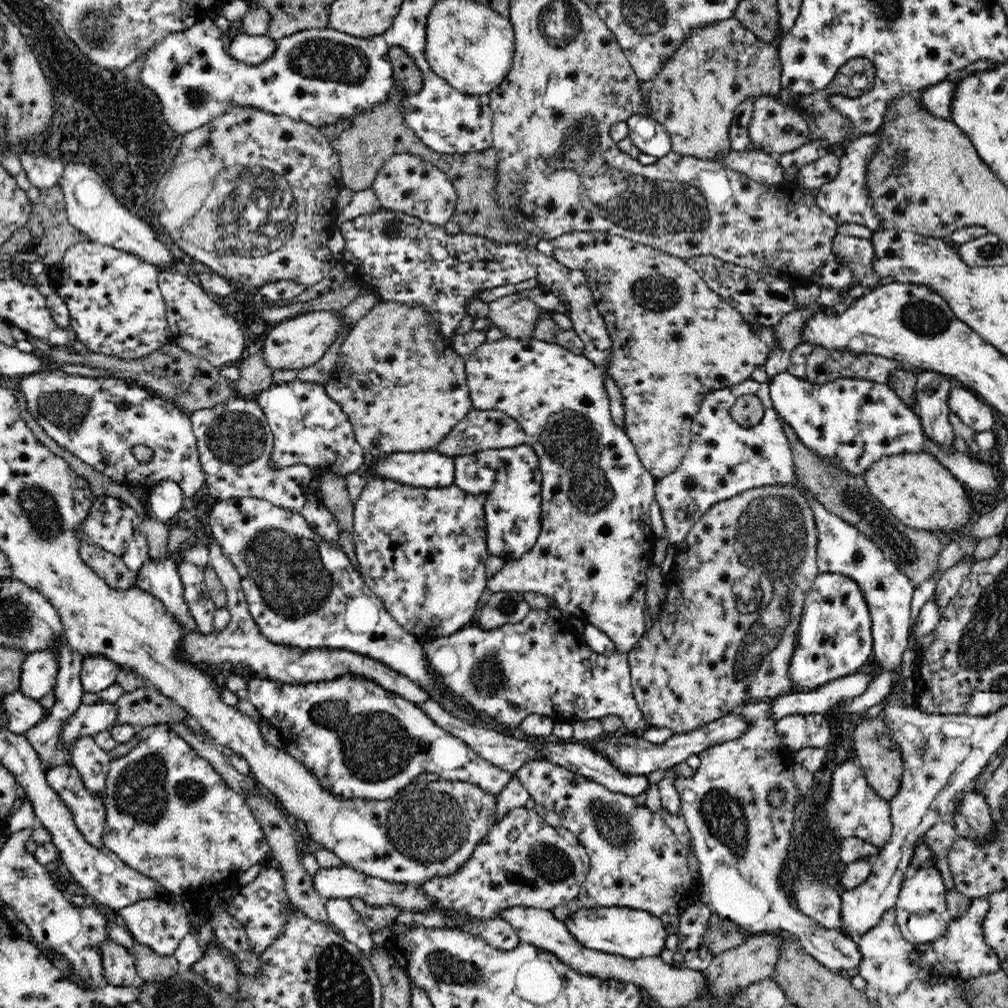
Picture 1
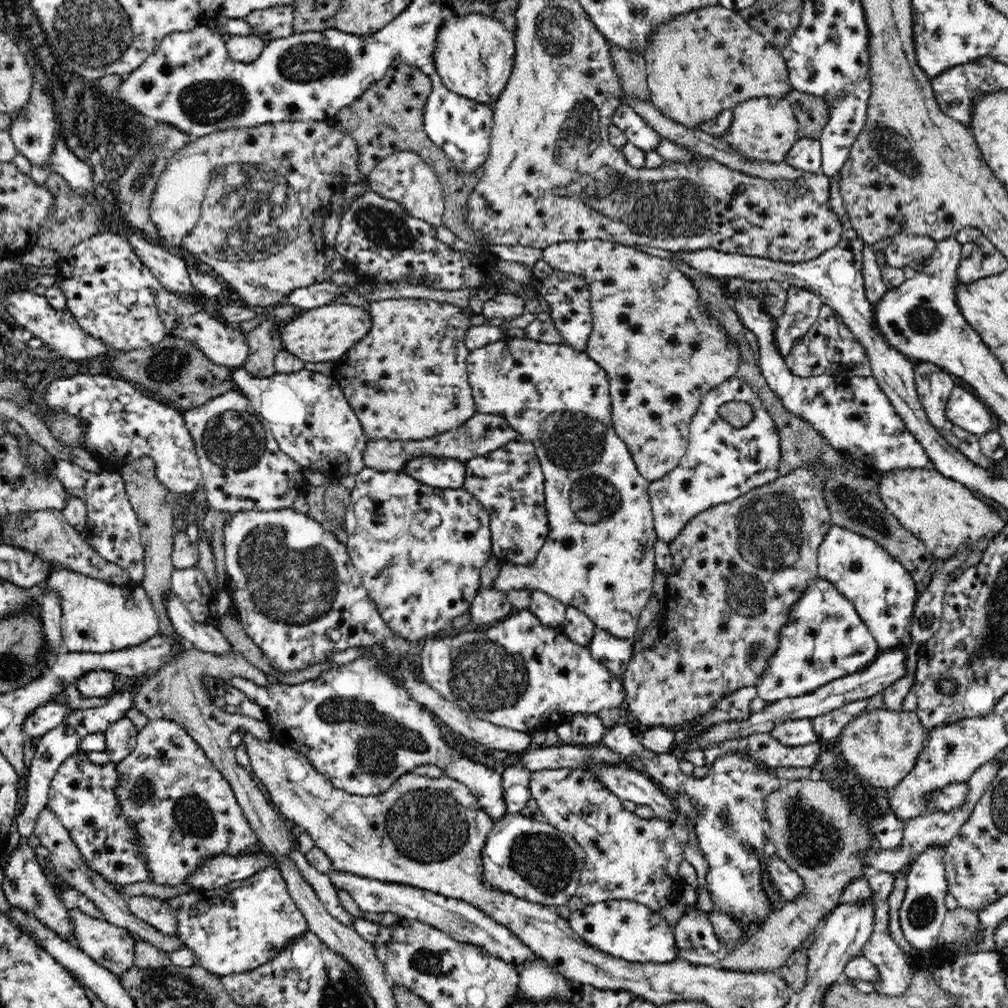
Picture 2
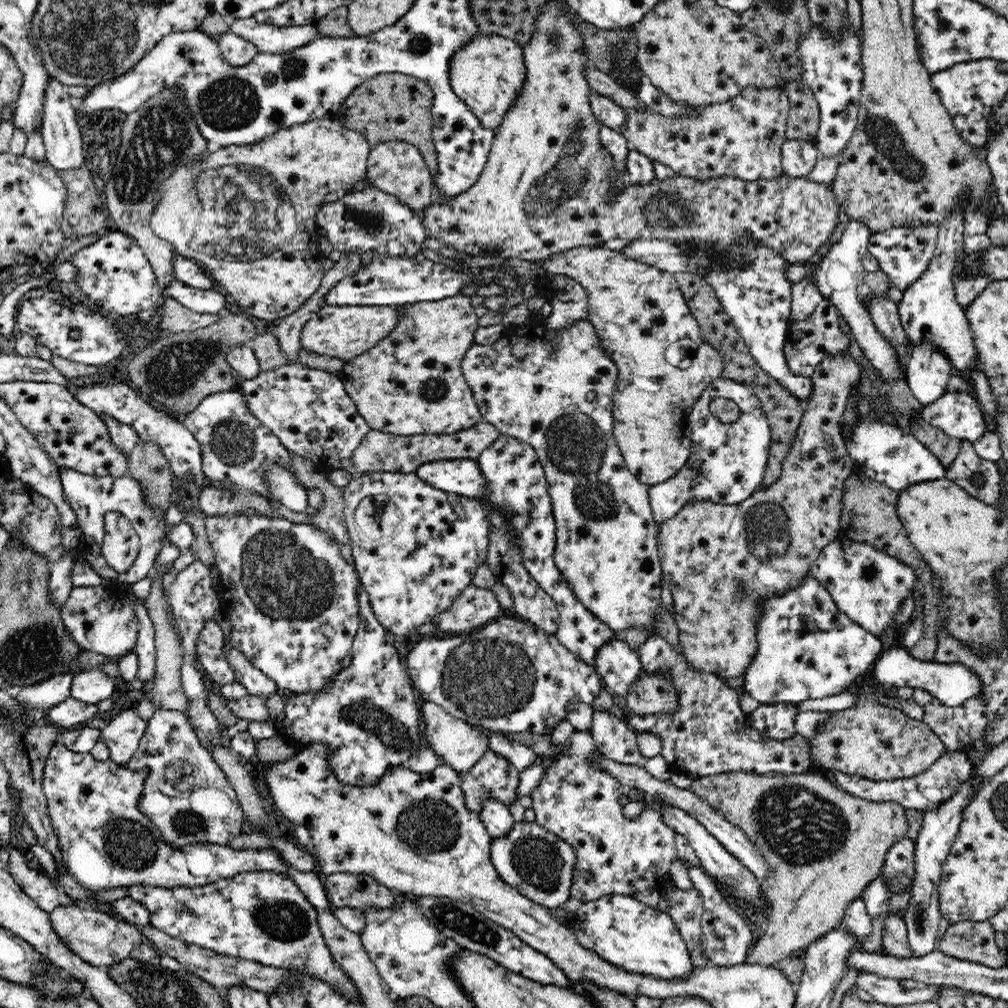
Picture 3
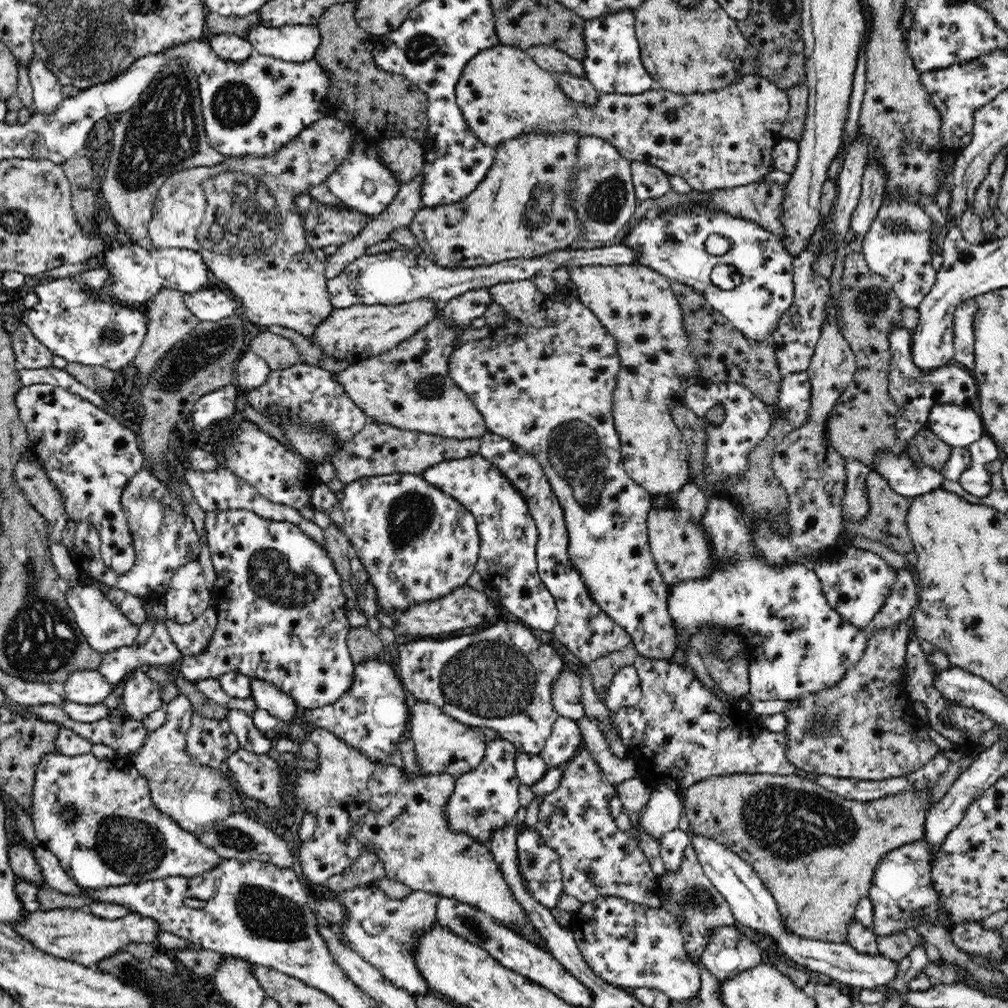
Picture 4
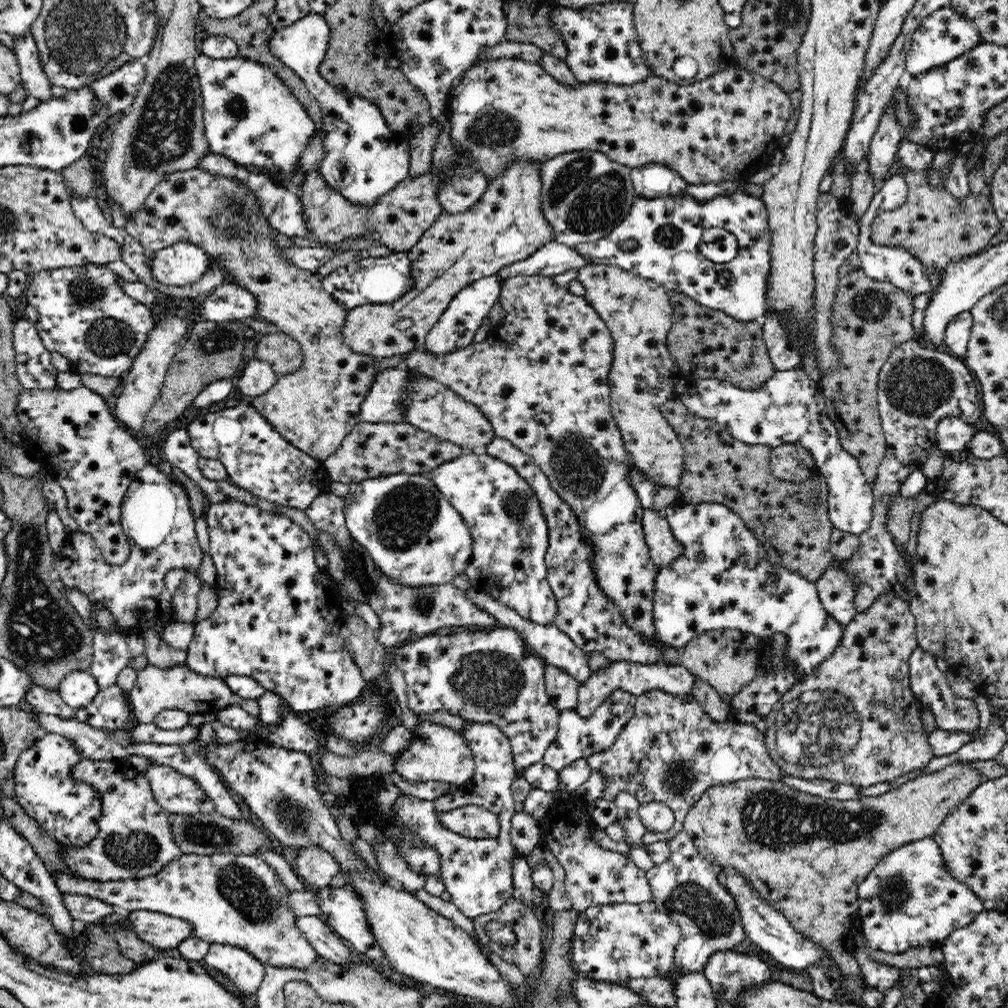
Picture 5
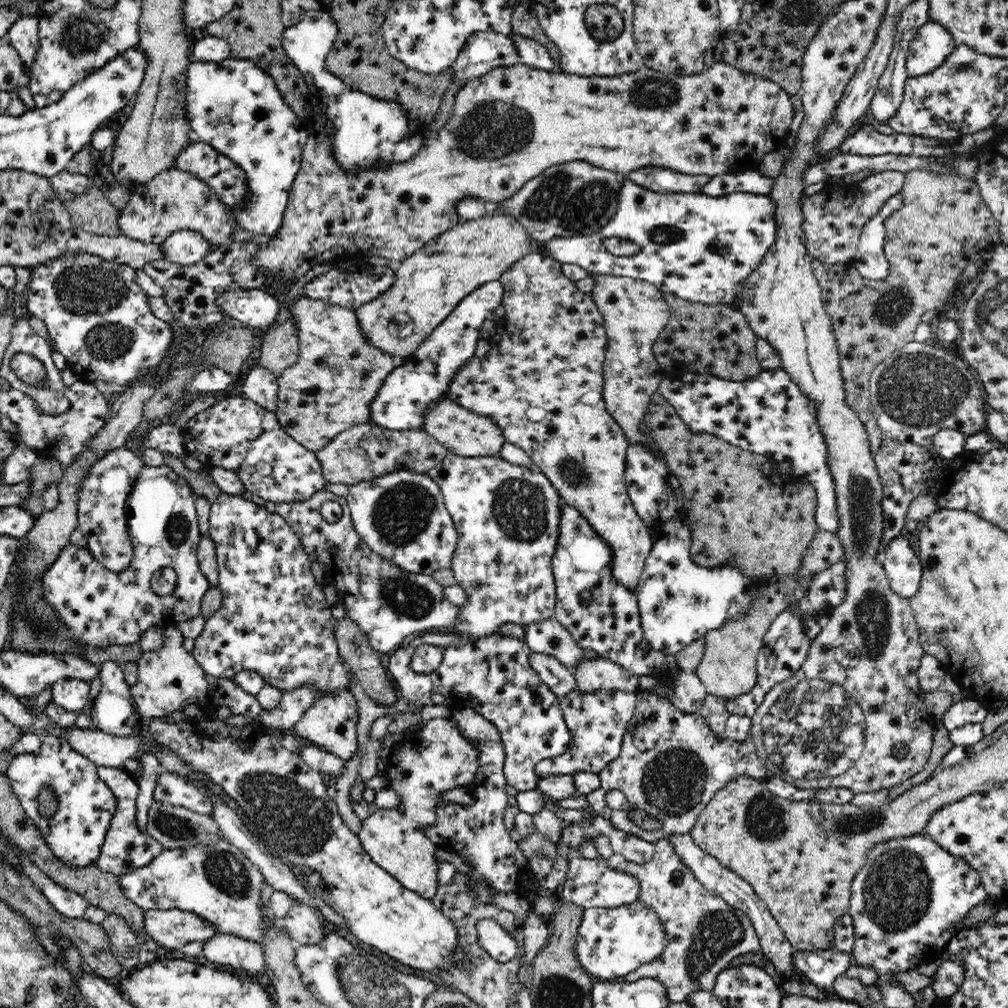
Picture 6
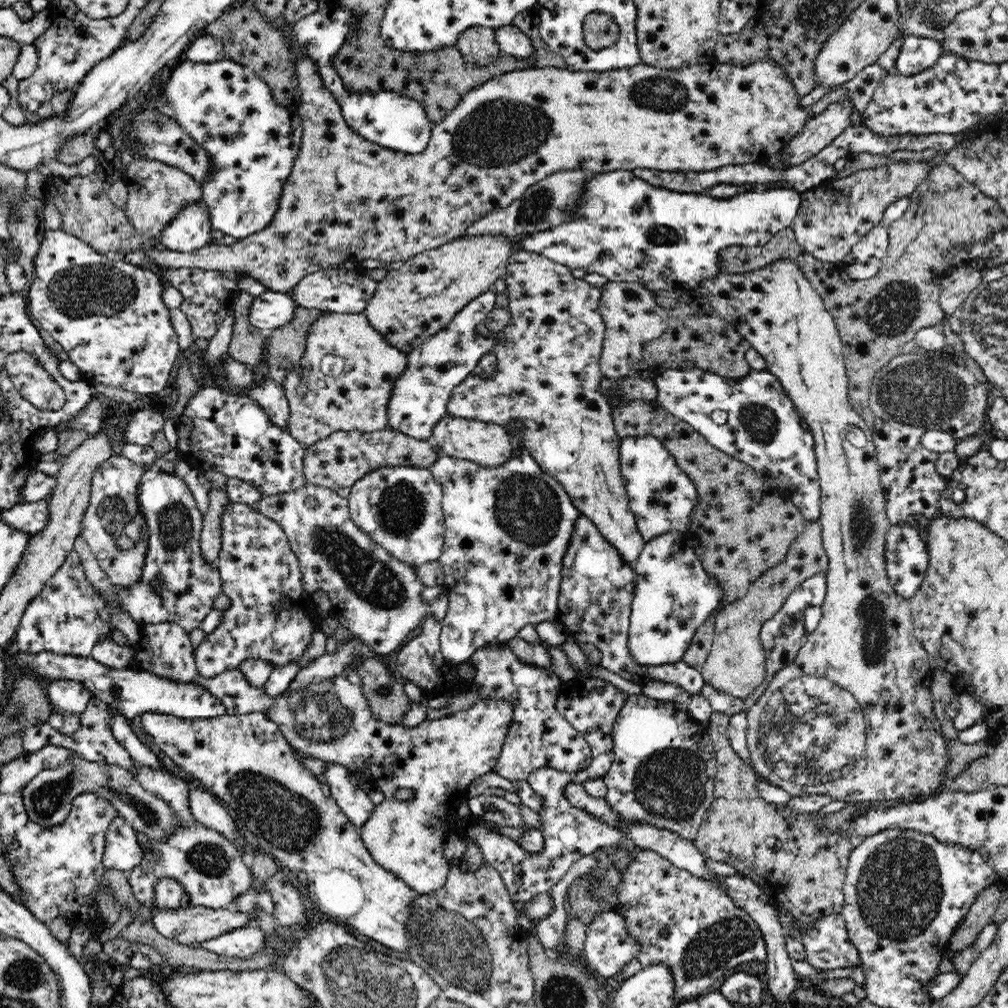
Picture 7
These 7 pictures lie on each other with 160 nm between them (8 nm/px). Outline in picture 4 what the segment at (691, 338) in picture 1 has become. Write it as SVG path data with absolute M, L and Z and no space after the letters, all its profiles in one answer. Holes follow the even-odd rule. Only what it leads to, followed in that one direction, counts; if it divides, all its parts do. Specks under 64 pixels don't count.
M640 263L628 264L628 265L616 265L616 266L604 266L604 265L586 265L586 266L575 266L570 270L572 282L577 286L575 293L576 298L582 304L584 304L592 313L594 313L598 320L604 325L604 328L615 338L617 342L617 353L620 357L620 370L618 376L616 376L616 390L613 392L613 419L615 422L616 430L620 437L621 455L622 462L625 471L630 475L630 478L638 485L644 487L650 494L654 495L674 495L682 488L686 483L689 482L689 456L690 451L688 450L688 444L685 442L683 434L680 429L676 426L674 419L672 418L672 410L674 406L682 405L684 400L684 392L688 386L696 384L698 382L698 376L700 376L700 365L696 363L696 357L690 353L688 349L688 335L686 335L686 329L684 329L684 321L682 321L682 310L679 306L678 300L675 298L672 292L670 281L668 277L646 267Z

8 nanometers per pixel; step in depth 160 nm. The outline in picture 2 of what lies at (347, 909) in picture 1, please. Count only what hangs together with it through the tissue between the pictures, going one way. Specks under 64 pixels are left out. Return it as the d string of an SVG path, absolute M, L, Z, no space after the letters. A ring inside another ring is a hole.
M293 849L290 852L290 859L296 863L296 867L300 869L300 873L302 873L304 879L314 887L314 891L316 891L318 899L322 901L324 908L342 924L353 928L353 916L340 903L338 893L336 892L337 888L332 884L329 873L324 874L322 871L312 867L308 863L308 859L298 849Z

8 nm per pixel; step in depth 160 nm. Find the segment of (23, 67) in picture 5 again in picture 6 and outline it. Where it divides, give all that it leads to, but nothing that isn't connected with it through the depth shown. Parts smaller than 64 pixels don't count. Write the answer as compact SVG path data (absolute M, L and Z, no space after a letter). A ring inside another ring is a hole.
M36 16L20 17L6 34L6 40L16 49L23 64L31 68L38 50L39 22Z

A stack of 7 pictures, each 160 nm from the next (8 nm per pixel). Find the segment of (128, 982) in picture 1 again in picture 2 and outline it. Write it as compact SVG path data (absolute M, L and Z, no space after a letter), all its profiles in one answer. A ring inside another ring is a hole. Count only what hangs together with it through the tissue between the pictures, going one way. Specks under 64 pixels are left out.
M71 908L68 911L68 919L72 921L74 926L74 939L76 939L76 946L84 951L94 962L107 968L112 974L120 977L128 968L135 966L133 958L135 954L136 937L132 936L126 929L119 928L110 924L106 920L98 920L92 918L89 914L82 912L78 908Z

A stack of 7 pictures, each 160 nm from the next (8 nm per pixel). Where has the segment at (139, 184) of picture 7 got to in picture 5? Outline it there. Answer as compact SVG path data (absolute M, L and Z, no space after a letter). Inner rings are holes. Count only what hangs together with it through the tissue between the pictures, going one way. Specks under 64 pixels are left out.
M194 168L190 170L176 171L166 176L165 180L162 180L149 195L146 203L142 210L135 213L132 217L128 218L126 222L125 230L133 237L135 242L138 242L144 249L148 251L158 251L168 246L173 246L178 242L188 241L194 243L194 245L202 248L206 253L209 254L210 258L213 258L214 262L225 269L231 282L236 285L245 288L250 294L253 294L258 301L258 308L256 308L256 316L254 319L265 320L266 322L272 322L275 324L279 332L290 335L294 340L300 343L302 349L302 366L298 370L292 373L278 376L276 384L264 394L251 398L248 402L294 447L302 450L302 453L310 455L312 458L319 460L326 460L328 456L335 454L337 449L341 446L341 442L344 437L358 424L361 422L360 419L360 407L362 401L366 398L369 392L369 388L375 381L375 376L378 375L376 371L376 357L366 356L364 354L358 354L354 352L347 344L344 344L341 330L346 321L347 312L342 309L331 297L331 294L324 290L322 287L322 281L320 280L320 274L318 271L304 270L296 267L290 259L286 259L282 255L280 246L276 245L271 235L270 226L266 221L265 216L261 214L261 203L257 200L257 196L252 197L253 192L245 184L241 184L238 180L232 178L225 178L224 176L215 176L202 168Z

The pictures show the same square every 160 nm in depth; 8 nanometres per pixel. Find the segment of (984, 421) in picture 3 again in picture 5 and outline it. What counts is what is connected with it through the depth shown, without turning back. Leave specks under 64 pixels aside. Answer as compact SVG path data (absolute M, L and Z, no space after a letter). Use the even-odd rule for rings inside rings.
M952 415L941 418L935 432L937 448L946 454L967 449L979 427Z

